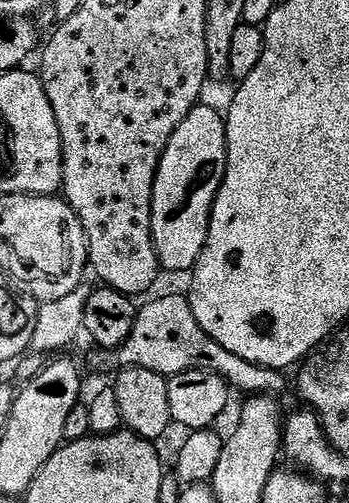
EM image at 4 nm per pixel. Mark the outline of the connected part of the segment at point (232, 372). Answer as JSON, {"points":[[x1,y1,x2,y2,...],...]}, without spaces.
{"points":[[188,295,161,296,150,304,141,304,137,309,135,324,131,334,112,353,113,360,121,368,142,368,163,377,174,376,192,368,202,368,223,377,230,389,237,388,244,394,268,394,280,397,285,388,284,371,268,368,262,364,252,364,219,346,199,326,189,305]]}

